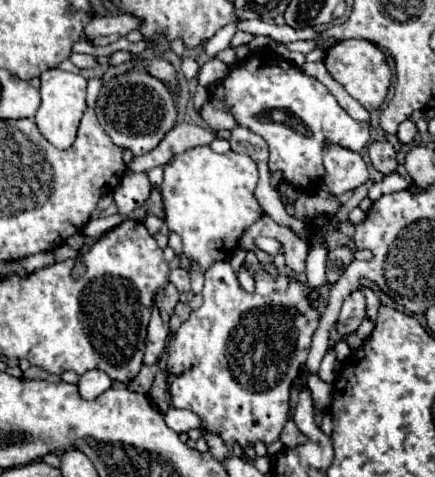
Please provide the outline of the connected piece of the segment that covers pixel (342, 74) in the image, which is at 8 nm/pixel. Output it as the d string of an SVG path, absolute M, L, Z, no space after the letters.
M344 39L326 51L324 65L328 73L354 97L366 111L378 111L392 83L392 69L380 47L364 39Z

